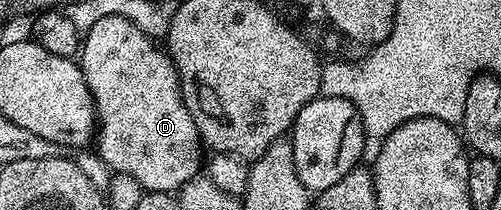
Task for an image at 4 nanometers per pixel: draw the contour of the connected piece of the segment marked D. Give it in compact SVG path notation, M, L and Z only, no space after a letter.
M107 16L84 33L79 63L93 96L97 155L104 158L106 166L113 172L131 174L131 178L137 179L146 192L173 194L198 175L203 141L181 97L176 66L168 51L161 49L160 52L153 44L156 43L125 16Z

